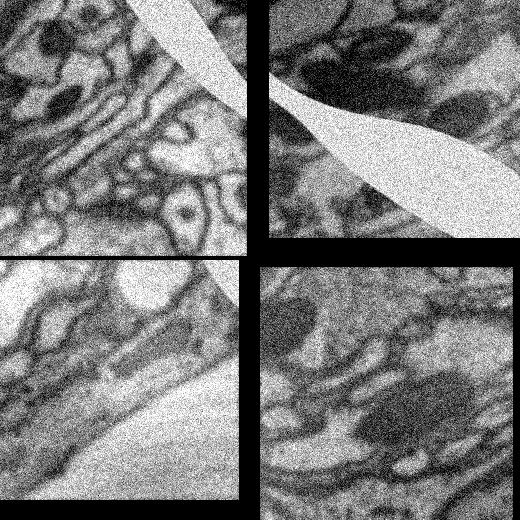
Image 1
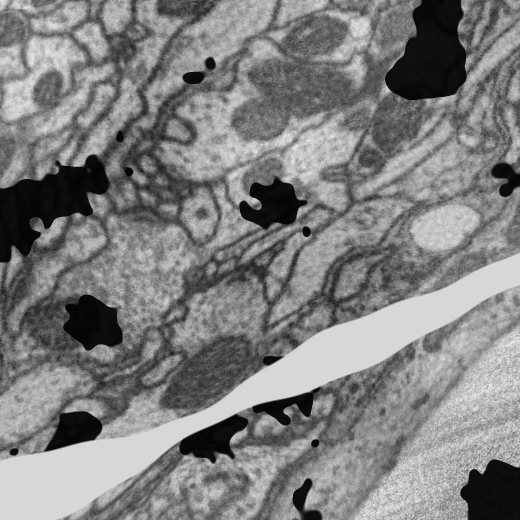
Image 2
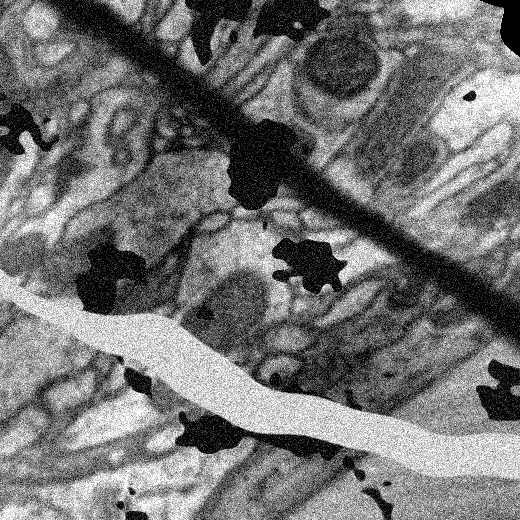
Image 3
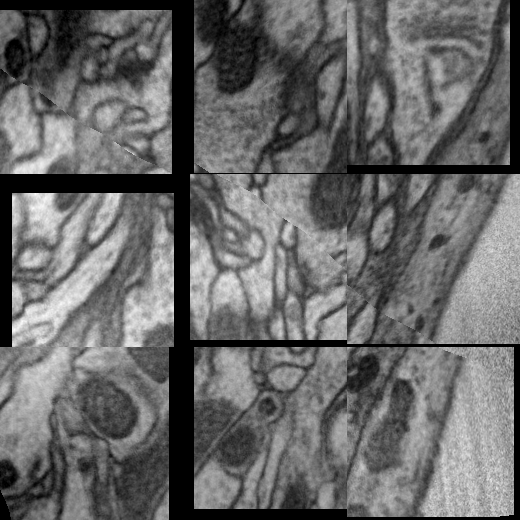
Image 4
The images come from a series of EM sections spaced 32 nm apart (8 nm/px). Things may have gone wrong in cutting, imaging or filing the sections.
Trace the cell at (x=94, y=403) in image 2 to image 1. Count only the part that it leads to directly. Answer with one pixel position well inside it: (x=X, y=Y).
(x=283, y=419)

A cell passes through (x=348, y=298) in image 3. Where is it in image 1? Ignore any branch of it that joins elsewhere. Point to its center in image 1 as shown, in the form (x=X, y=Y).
(x=51, y=328)

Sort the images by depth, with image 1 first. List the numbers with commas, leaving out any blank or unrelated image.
1, 2, 4, 3

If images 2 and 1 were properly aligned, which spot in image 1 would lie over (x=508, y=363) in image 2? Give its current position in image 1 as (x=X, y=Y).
(x=193, y=399)

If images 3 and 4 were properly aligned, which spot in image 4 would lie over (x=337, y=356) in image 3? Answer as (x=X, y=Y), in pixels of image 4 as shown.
(x=377, y=281)

